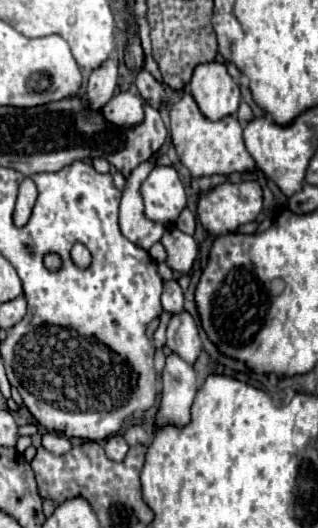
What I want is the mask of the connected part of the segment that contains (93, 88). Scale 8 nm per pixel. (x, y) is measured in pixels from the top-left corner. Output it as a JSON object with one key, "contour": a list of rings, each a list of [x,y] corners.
{"contour":[[[109,56],[97,70],[91,72],[87,84],[87,100],[91,102],[93,110],[101,110],[101,106],[111,100],[117,82],[117,66],[119,60],[115,56]]]}

